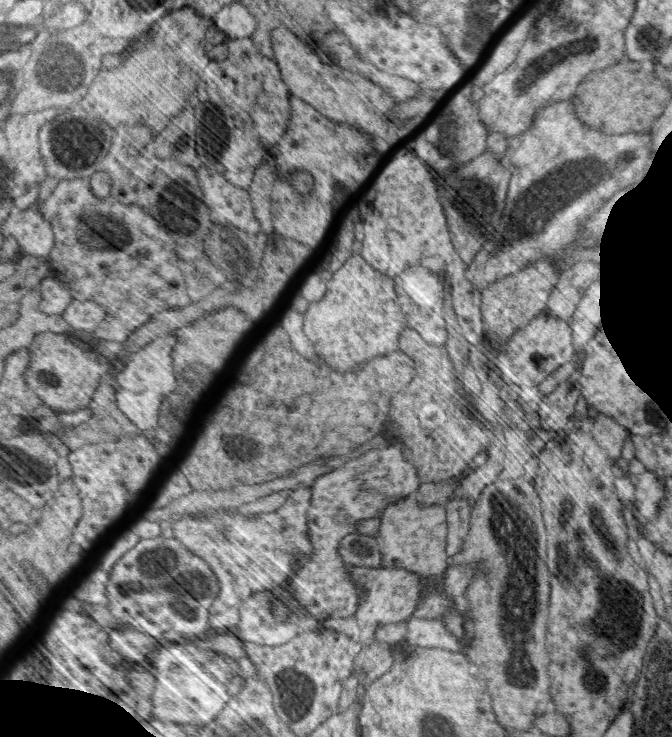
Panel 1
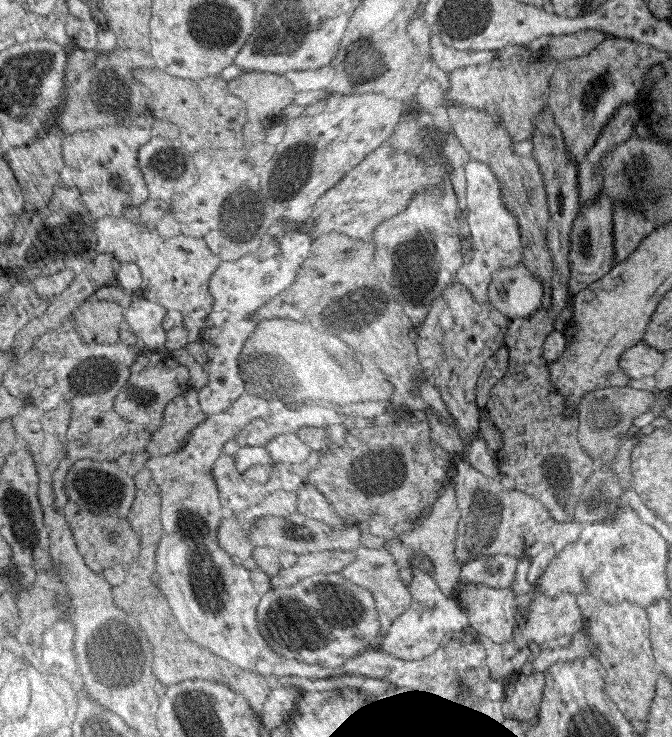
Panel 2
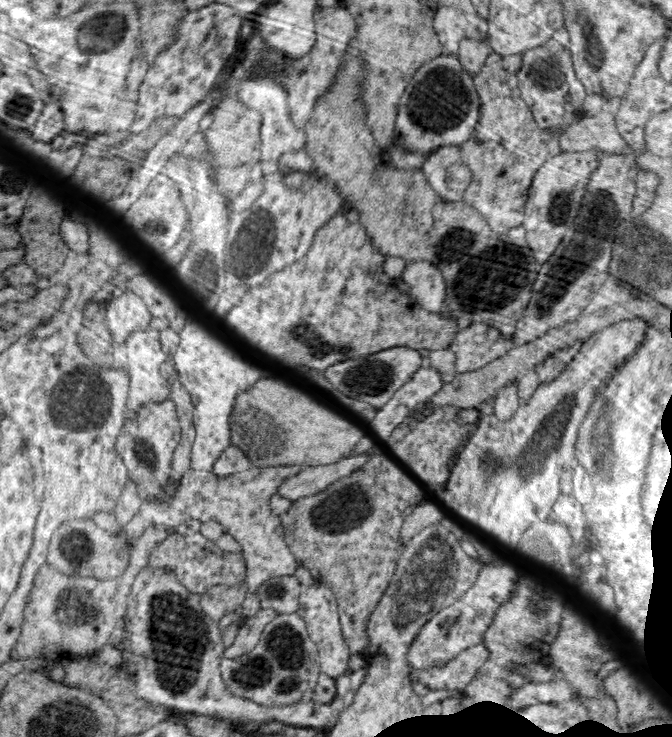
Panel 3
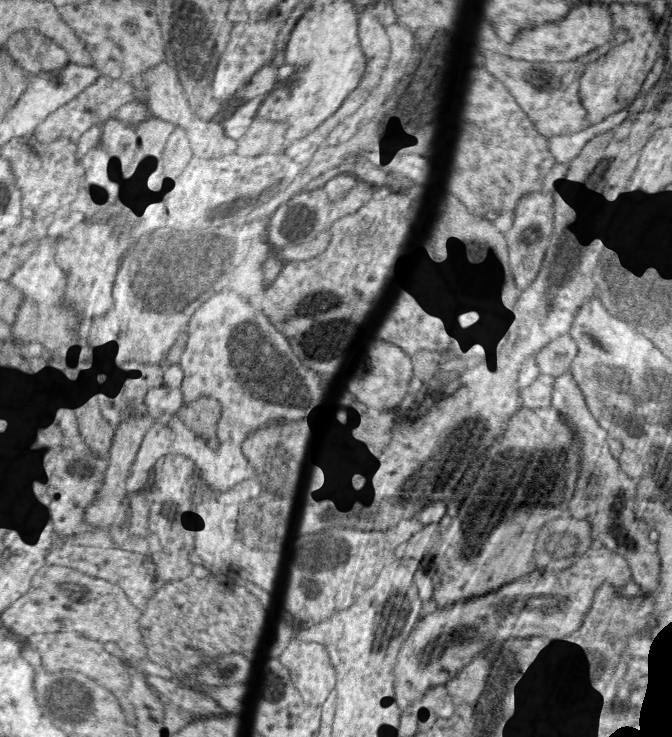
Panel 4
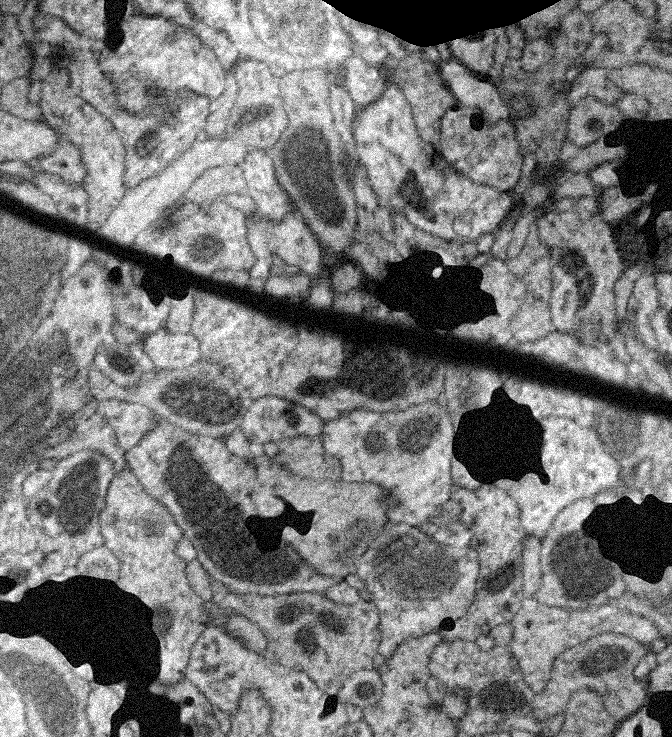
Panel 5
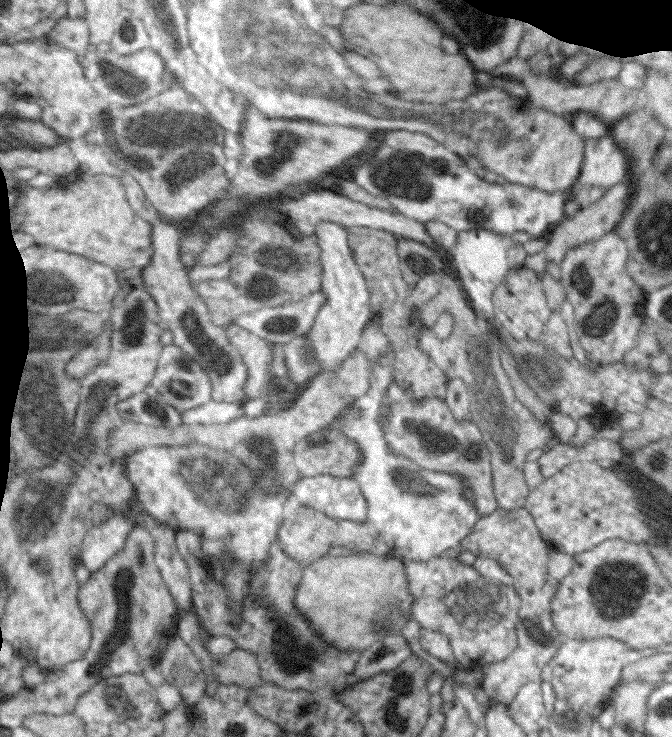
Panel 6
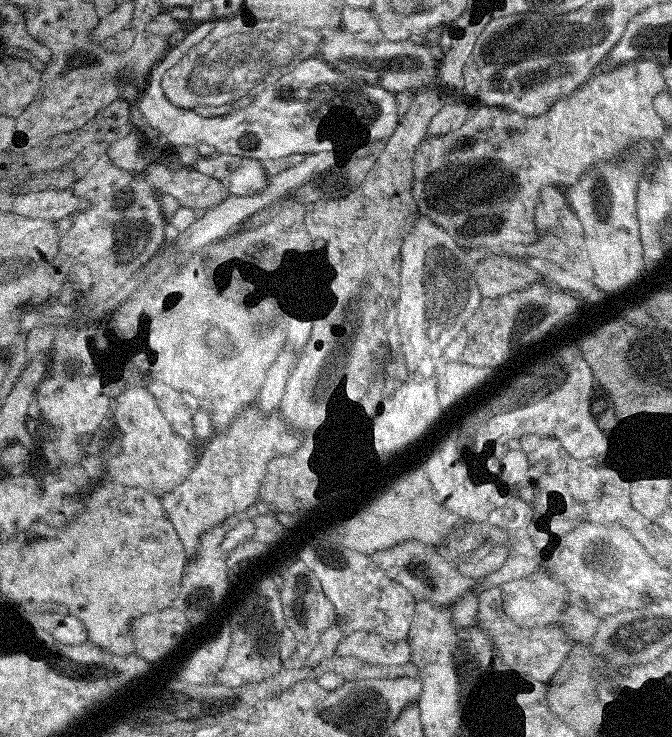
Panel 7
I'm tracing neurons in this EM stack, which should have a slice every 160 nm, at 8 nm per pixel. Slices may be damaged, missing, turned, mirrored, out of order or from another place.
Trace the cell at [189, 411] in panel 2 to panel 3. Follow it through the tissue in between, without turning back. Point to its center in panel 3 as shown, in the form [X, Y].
[241, 502]

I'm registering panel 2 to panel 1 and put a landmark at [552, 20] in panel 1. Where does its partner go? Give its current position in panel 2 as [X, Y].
[621, 4]

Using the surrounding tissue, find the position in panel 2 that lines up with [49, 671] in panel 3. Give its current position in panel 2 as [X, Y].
[98, 598]

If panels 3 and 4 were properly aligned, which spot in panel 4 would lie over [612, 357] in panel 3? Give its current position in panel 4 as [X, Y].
[615, 359]

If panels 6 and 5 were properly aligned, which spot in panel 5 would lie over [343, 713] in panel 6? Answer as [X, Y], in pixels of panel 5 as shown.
[266, 654]

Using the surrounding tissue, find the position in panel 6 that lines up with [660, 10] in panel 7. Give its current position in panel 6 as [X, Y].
[44, 118]

